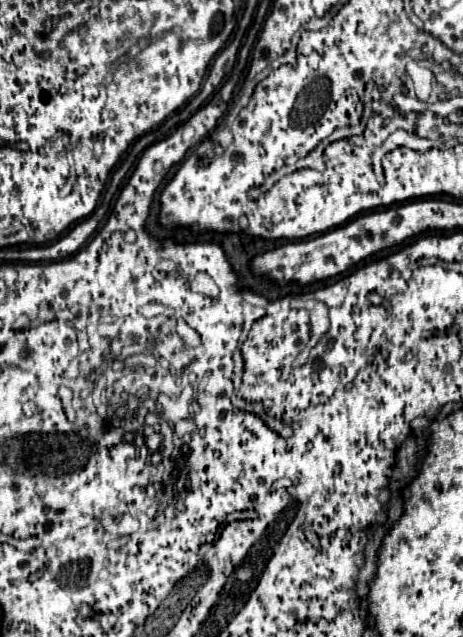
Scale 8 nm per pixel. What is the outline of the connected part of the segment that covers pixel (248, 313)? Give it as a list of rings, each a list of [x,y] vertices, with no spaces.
[[[244,303],[243,307],[243,315],[245,324],[244,325],[252,325],[254,321],[258,318],[261,318],[265,314],[264,308],[253,307],[248,303]]]

